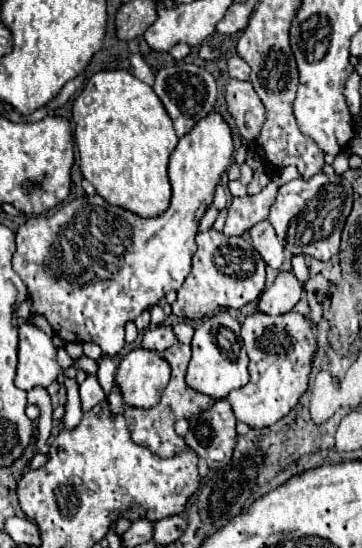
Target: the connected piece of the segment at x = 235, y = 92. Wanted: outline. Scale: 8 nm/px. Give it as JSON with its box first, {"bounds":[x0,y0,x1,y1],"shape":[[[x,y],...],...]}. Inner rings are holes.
{"bounds":[226,78,266,142],"shape":[[[234,78],[228,84],[226,90],[226,102],[228,102],[228,110],[234,116],[240,134],[244,140],[252,142],[258,138],[260,128],[266,120],[266,110],[262,100],[258,98],[258,94],[254,92],[250,82],[236,82]]]}

